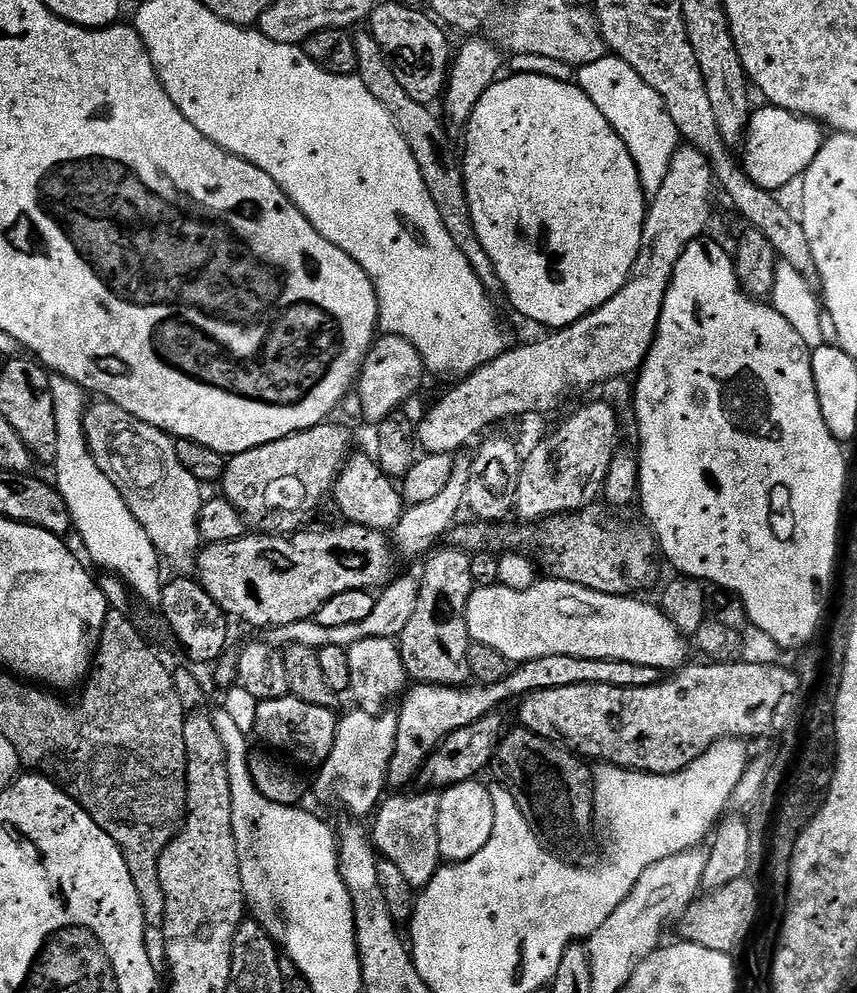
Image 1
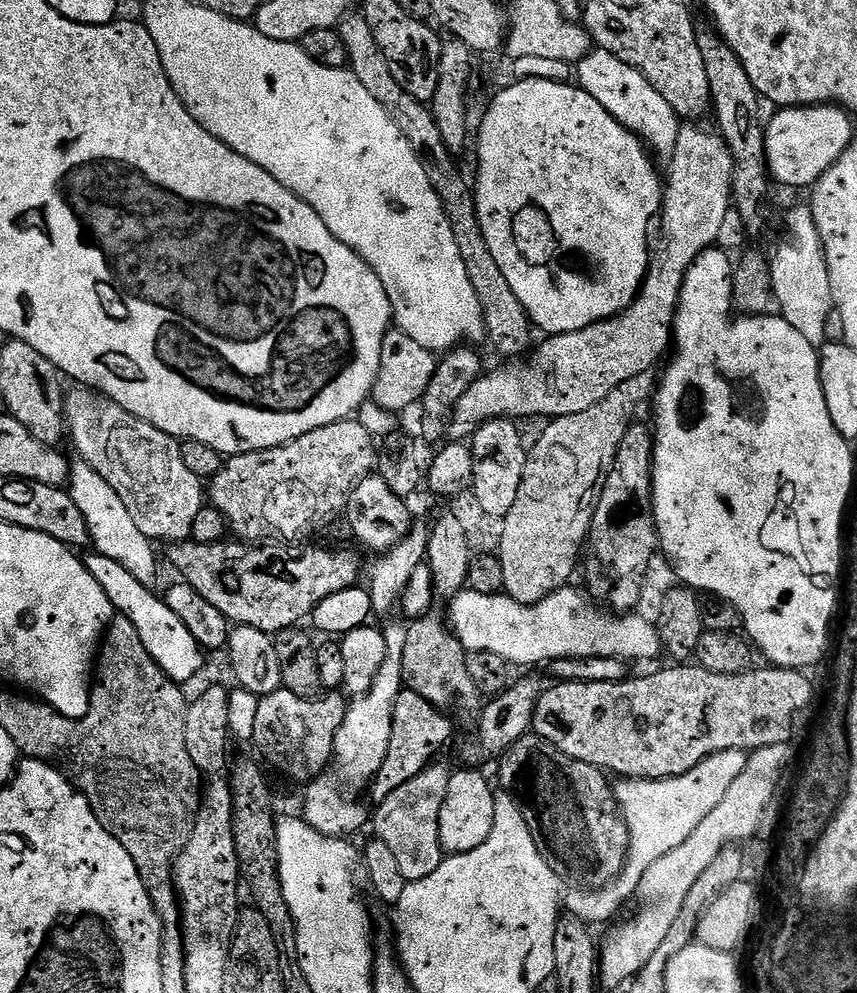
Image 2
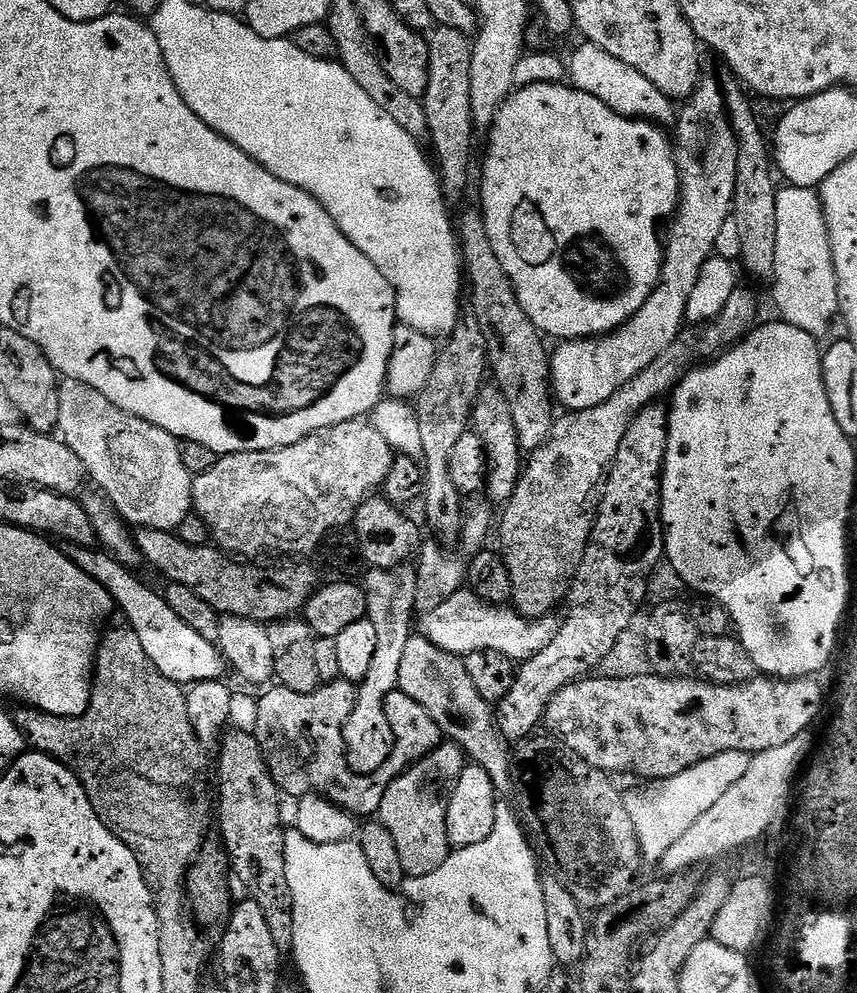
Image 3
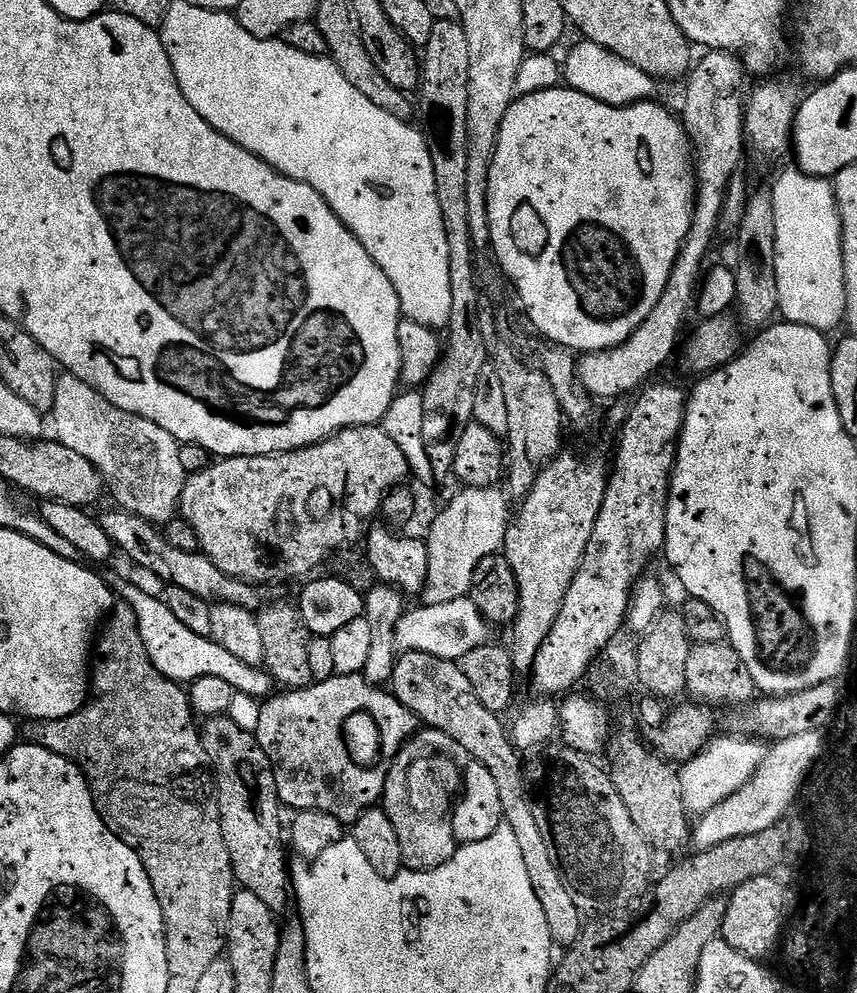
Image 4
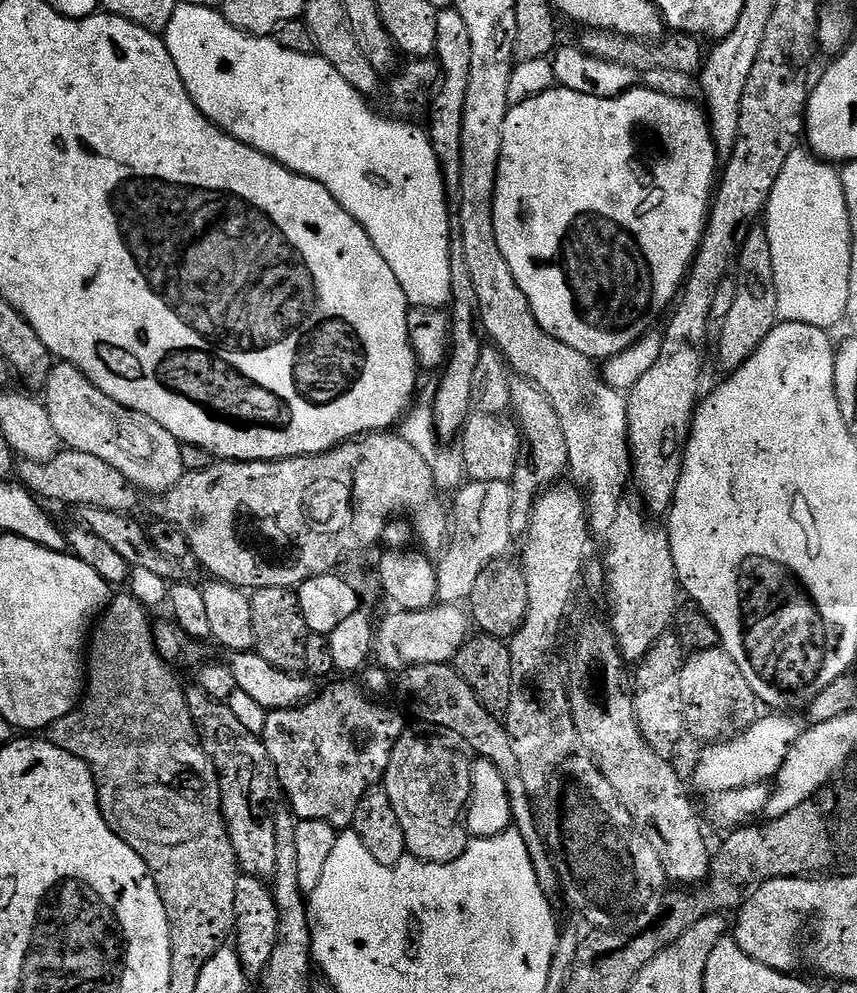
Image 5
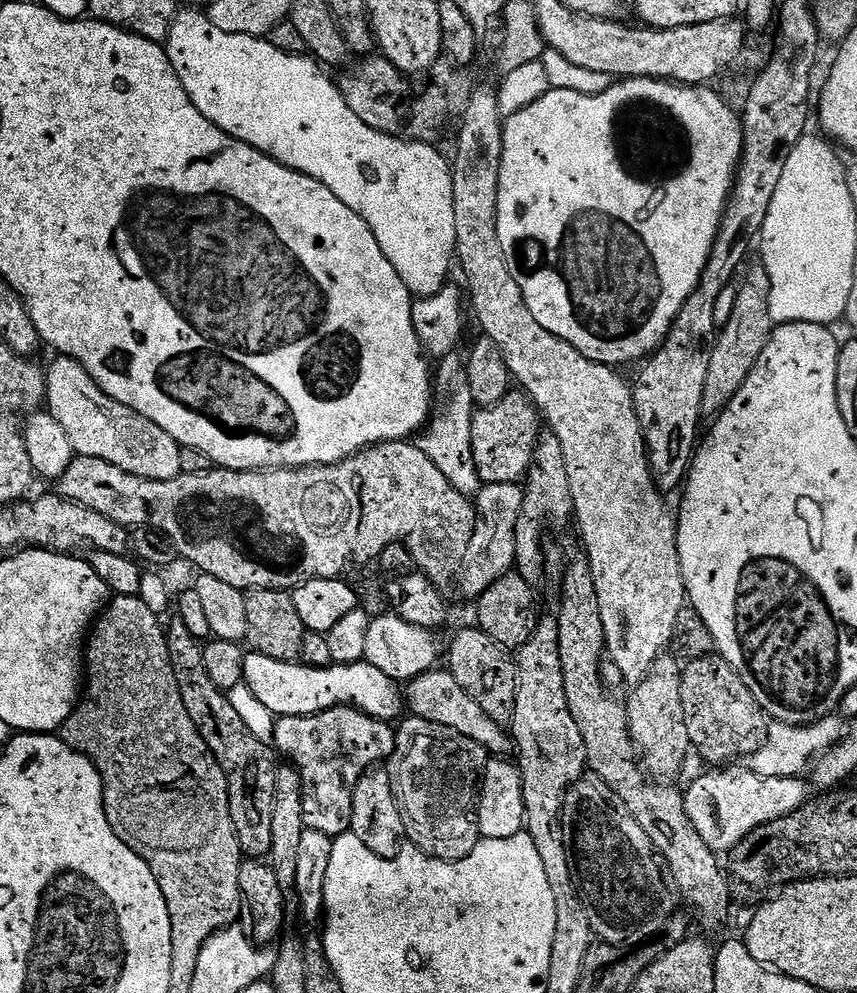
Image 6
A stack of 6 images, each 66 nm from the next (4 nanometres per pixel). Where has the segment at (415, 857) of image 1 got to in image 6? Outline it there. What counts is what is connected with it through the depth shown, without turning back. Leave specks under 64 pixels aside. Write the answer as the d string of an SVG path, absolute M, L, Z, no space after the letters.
M417 716L401 719L396 728L396 748L386 764L394 798L398 802L401 814L404 815L407 839L418 850L436 860L466 858L482 839L474 813L478 807L478 789L482 783L482 769L486 760L483 755L476 756L476 752L478 753L478 746L470 738L446 726L426 722Z

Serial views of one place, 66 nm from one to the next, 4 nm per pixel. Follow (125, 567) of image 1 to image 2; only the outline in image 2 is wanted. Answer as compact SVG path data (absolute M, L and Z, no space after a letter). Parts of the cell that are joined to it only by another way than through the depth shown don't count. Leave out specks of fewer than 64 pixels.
M76 462L68 473L66 490L76 497L78 510L82 510L82 518L86 518L86 526L90 530L91 547L97 552L106 554L106 558L114 558L118 566L126 566L138 582L152 586L156 580L156 552L153 541L148 539L138 526L134 526L134 518L122 506L122 498L114 494L114 490L88 464Z

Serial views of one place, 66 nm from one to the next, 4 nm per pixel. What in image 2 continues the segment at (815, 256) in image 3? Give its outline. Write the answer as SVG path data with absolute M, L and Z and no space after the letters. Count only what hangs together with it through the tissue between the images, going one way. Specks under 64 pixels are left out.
M811 207L792 208L788 212L788 237L784 245L770 260L772 266L772 294L778 305L779 315L784 317L806 342L820 346L825 343L826 316L834 307L830 276L824 261L824 247L818 228L814 226Z

